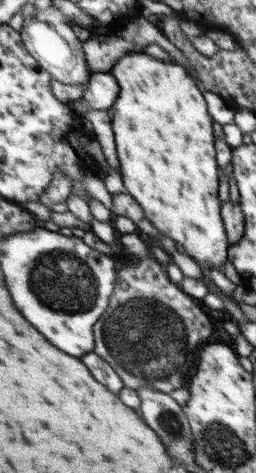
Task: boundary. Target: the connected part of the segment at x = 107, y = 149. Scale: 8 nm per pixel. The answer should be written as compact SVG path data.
M90 109L86 110L82 117L92 123L94 135L96 135L96 139L102 146L108 167L120 171L120 163L117 157L116 143L111 126L110 111Z

